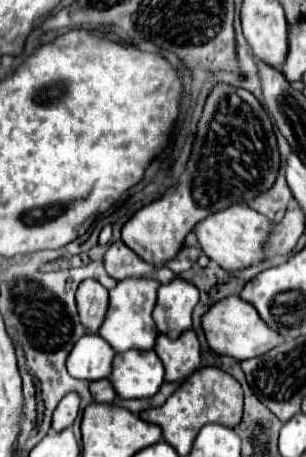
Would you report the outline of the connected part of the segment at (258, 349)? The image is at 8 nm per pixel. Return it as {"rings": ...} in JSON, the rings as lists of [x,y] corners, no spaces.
{"rings":[[[230,295],[222,301],[216,301],[204,315],[202,315],[202,329],[206,335],[206,341],[210,349],[218,355],[228,355],[234,357],[236,361],[252,359],[256,355],[264,355],[272,347],[284,343],[284,337],[272,331],[258,315],[258,311],[248,305],[244,299],[238,295]]]}

